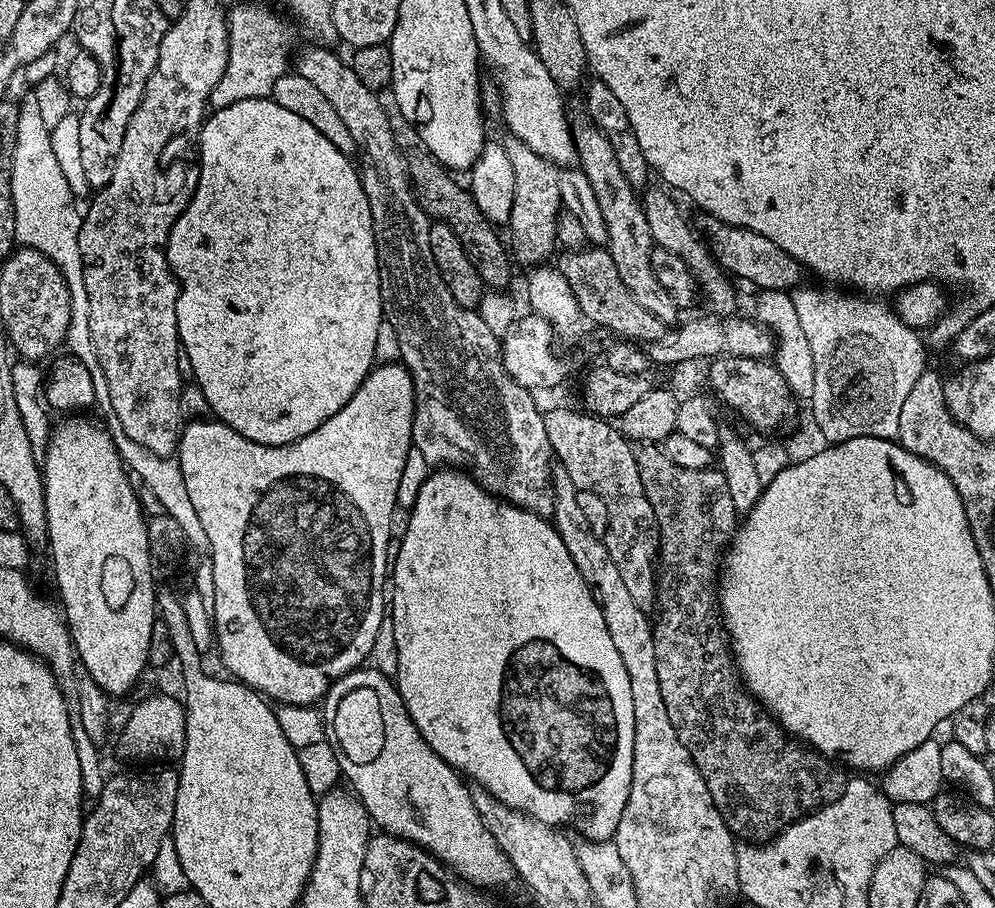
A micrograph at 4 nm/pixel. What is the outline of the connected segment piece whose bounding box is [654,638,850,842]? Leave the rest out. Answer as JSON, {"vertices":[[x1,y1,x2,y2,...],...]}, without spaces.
{"vertices":[[657,638,654,658,666,714,670,714,670,722,682,746,686,746,698,774,702,774,702,782,706,782,706,790,710,790,710,798,714,798,714,806,733,836,744,842,767,842,803,816,811,816,819,808,842,798,849,773,837,761,828,759,816,749,807,747,803,739,788,733,760,705,744,687,732,655,732,645,727,639,668,641]]}

